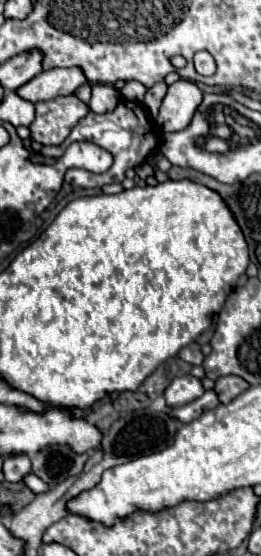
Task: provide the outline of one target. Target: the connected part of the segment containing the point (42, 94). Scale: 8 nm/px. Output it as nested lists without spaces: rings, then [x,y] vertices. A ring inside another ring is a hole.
[[[78,66],[54,68],[34,76],[30,82],[20,86],[16,94],[28,102],[40,102],[40,100],[52,100],[56,96],[74,94],[82,84],[86,84],[82,68]]]

